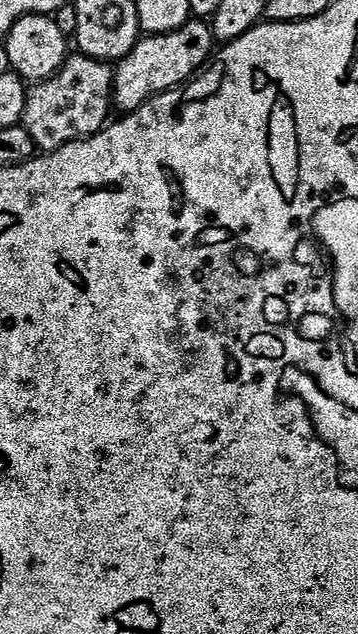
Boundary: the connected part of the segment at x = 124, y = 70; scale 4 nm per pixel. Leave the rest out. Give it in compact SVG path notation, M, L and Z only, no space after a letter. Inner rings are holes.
M191 20L167 34L146 34L128 52L128 56L114 66L113 105L129 112L140 108L156 95L177 86L185 86L211 61L216 50L216 39L211 23L206 20Z

